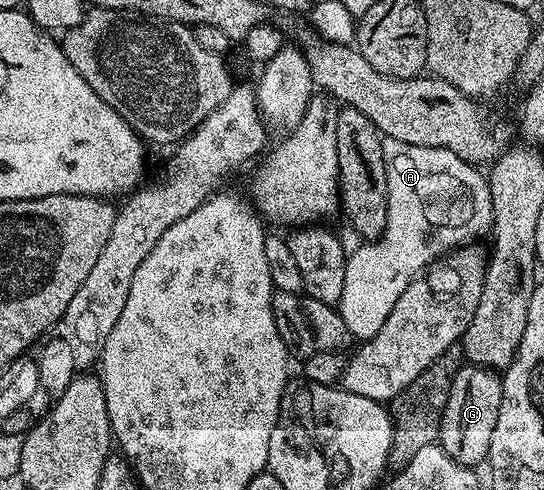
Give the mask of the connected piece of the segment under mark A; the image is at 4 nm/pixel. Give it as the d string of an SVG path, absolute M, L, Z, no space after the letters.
M385 137L381 142L383 159L387 171L387 223L383 235L376 241L361 243L357 250L345 258L343 295L339 312L343 323L347 323L350 338L374 337L383 327L383 319L391 315L395 299L407 291L407 287L418 276L424 274L434 261L444 258L450 251L468 246L476 237L481 237L493 228L491 191L486 174L478 166L468 165L455 151L443 147L419 147L411 143Z

